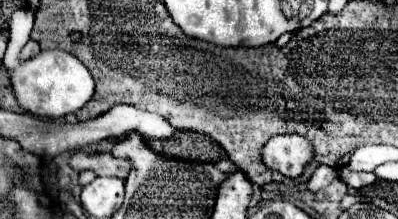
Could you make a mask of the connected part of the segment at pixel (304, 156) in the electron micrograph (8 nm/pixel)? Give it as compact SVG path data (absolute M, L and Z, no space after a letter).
M278 135L264 145L264 163L286 177L298 177L312 159L312 145L300 135Z

